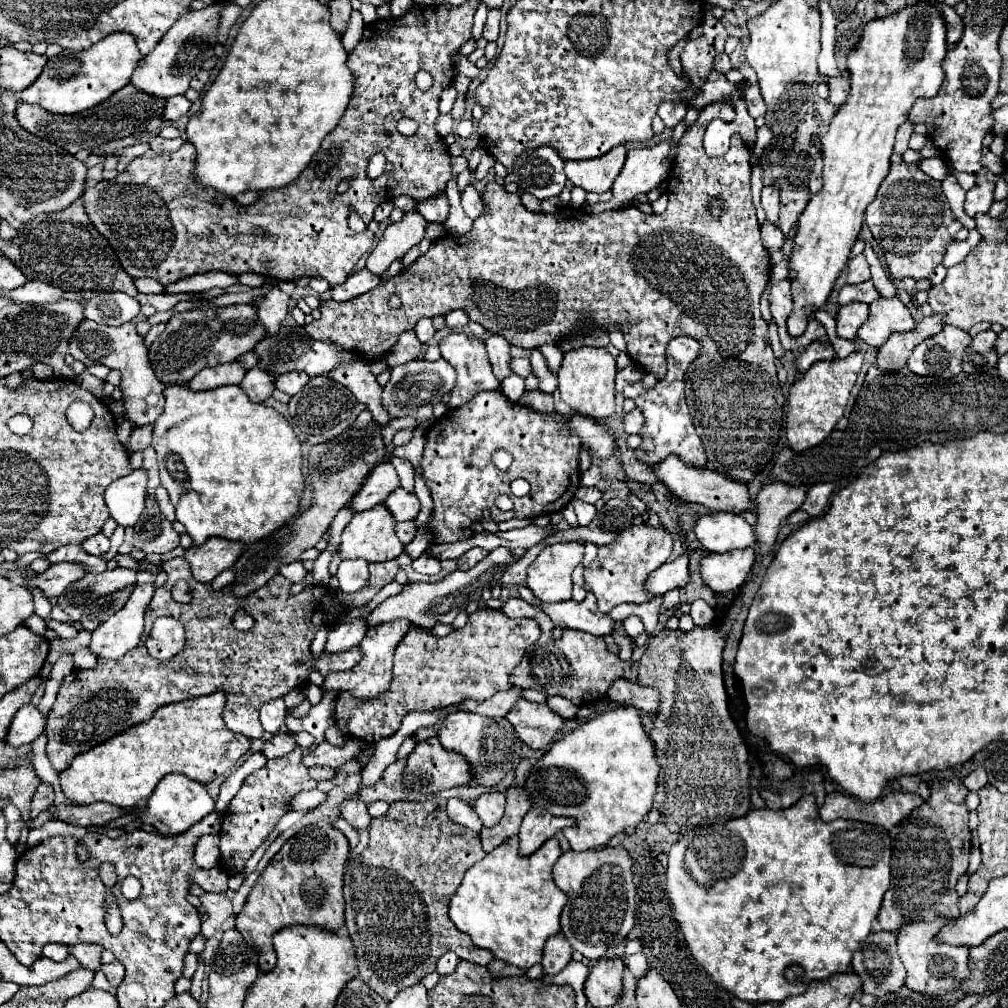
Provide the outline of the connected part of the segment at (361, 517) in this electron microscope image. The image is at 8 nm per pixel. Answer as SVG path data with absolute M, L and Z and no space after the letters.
M376 504L370 510L354 514L352 522L342 532L342 544L340 544L340 558L362 558L366 562L386 562L394 560L402 554L404 546L400 544L396 532L394 532L396 520L390 514L390 510L384 504Z

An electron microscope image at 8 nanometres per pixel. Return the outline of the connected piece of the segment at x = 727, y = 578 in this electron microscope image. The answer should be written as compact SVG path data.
M754 548L708 554L702 558L702 578L718 594L736 592L746 582L754 560Z

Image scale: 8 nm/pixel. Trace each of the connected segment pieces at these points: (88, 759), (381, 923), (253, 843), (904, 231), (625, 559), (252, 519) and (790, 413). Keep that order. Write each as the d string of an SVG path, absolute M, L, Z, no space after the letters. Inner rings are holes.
M214 692L202 698L190 698L158 708L150 720L136 728L98 744L92 752L76 756L72 768L60 774L62 792L78 804L108 802L120 808L134 808L140 798L148 798L160 778L170 772L186 774L188 778L208 784L216 776L228 772L250 750L250 738L228 730L222 712L226 704L224 692Z
M444 798L428 800L396 800L388 812L380 818L370 820L370 842L360 854L362 862L374 870L346 870L344 874L344 898L346 898L346 928L356 946L360 978L382 998L392 1000L400 990L416 984L422 976L436 970L438 958L448 950L456 952L462 960L488 966L492 952L476 948L464 932L460 932L448 918L448 904L452 894L462 882L464 872L480 862L486 852L482 850L476 832L454 824L446 814Z
M296 746L290 754L268 760L264 768L252 772L240 792L232 798L228 810L224 812L224 822L220 830L220 868L228 874L234 874L244 868L246 860L256 852L256 848L268 838L268 834L274 830L276 822L286 814L284 804L302 790L316 788L316 782L310 778L308 768L302 764L302 748Z
M892 164L888 176L878 188L876 200L866 208L866 224L880 244L890 276L902 278L928 278L946 254L948 244L954 240L948 234L948 224L954 220L950 204L942 194L938 180L926 176L918 164Z
M630 526L614 542L600 546L596 560L584 568L584 580L590 584L594 596L598 598L600 612L608 614L618 604L644 604L648 594L644 590L644 580L656 568L660 568L672 552L672 534L666 526Z
M166 386L166 406L154 422L152 448L156 450L160 482L176 508L176 518L186 526L194 544L218 536L252 544L272 534L284 520L300 512L302 490L302 446L290 426L274 408L252 402L240 386L220 386L206 392L192 392L188 386Z
M852 352L846 358L834 358L828 362L816 362L808 372L804 372L802 380L798 380L790 388L788 408L786 408L786 438L792 450L802 452L820 444L836 426L836 422L844 414L844 406L848 402L850 390L856 382L856 376L862 366L862 354Z

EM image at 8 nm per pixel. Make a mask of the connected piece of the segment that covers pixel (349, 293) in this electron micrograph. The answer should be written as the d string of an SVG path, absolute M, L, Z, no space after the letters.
M364 268L364 270L360 270L360 272L350 274L344 284L332 288L332 300L338 300L338 302L352 300L352 298L356 298L356 296L360 296L360 294L370 292L370 290L376 288L378 284L380 284L380 278Z

